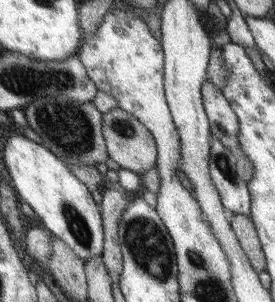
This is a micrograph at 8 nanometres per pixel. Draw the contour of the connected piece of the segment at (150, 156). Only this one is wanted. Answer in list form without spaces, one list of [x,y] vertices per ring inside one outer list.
[[[116,108],[102,114],[102,136],[104,136],[107,153],[112,161],[115,161],[121,169],[128,169],[140,175],[150,171],[156,166],[159,159],[158,145],[151,131],[140,123],[134,115]]]

